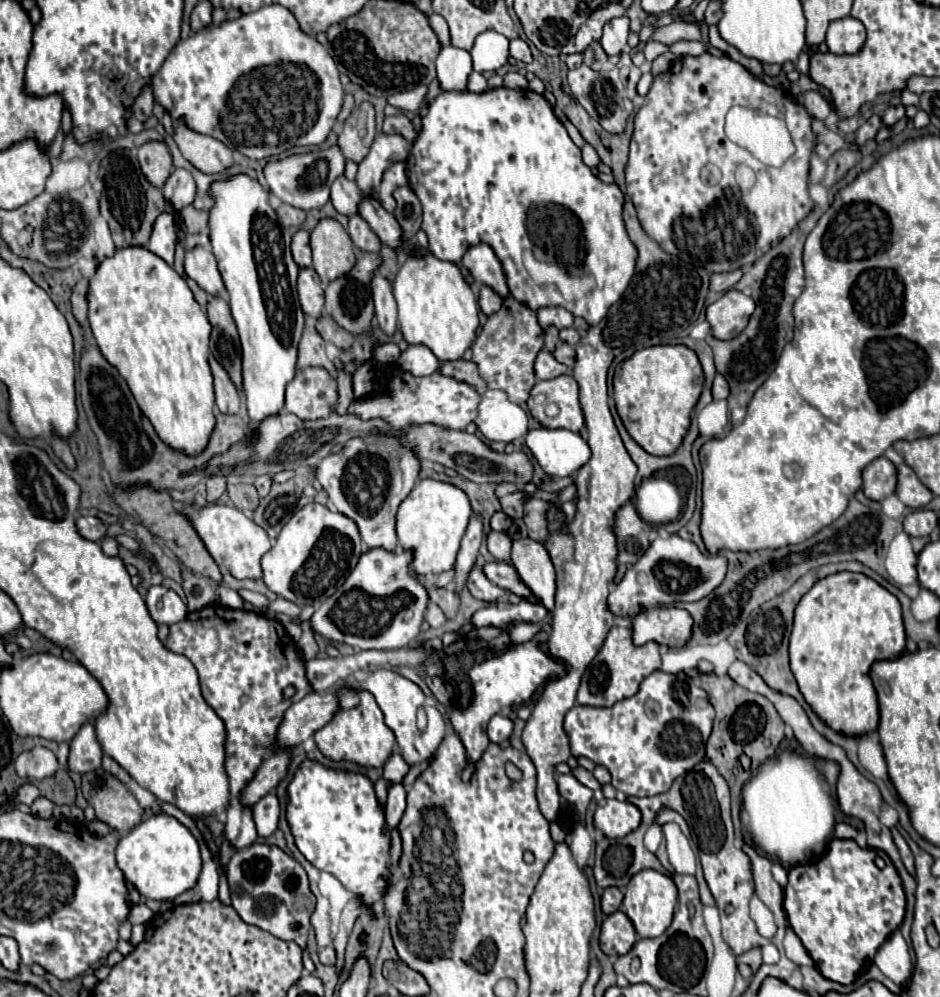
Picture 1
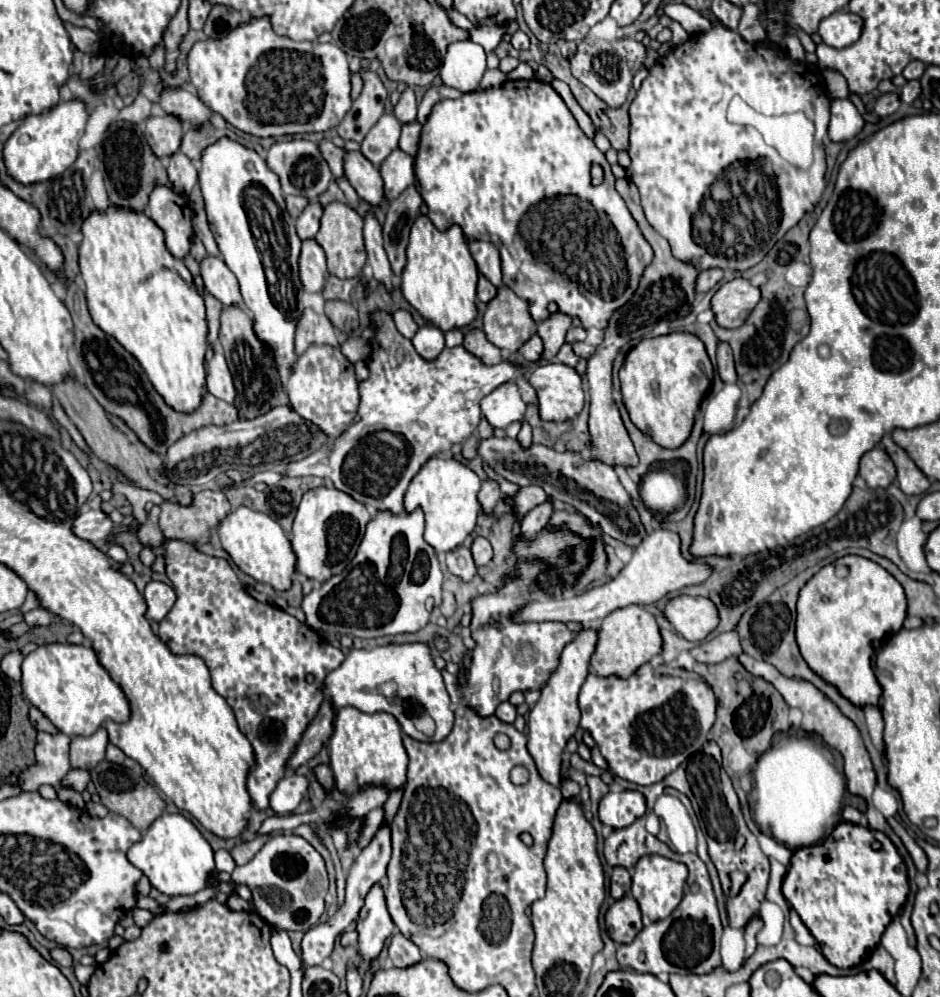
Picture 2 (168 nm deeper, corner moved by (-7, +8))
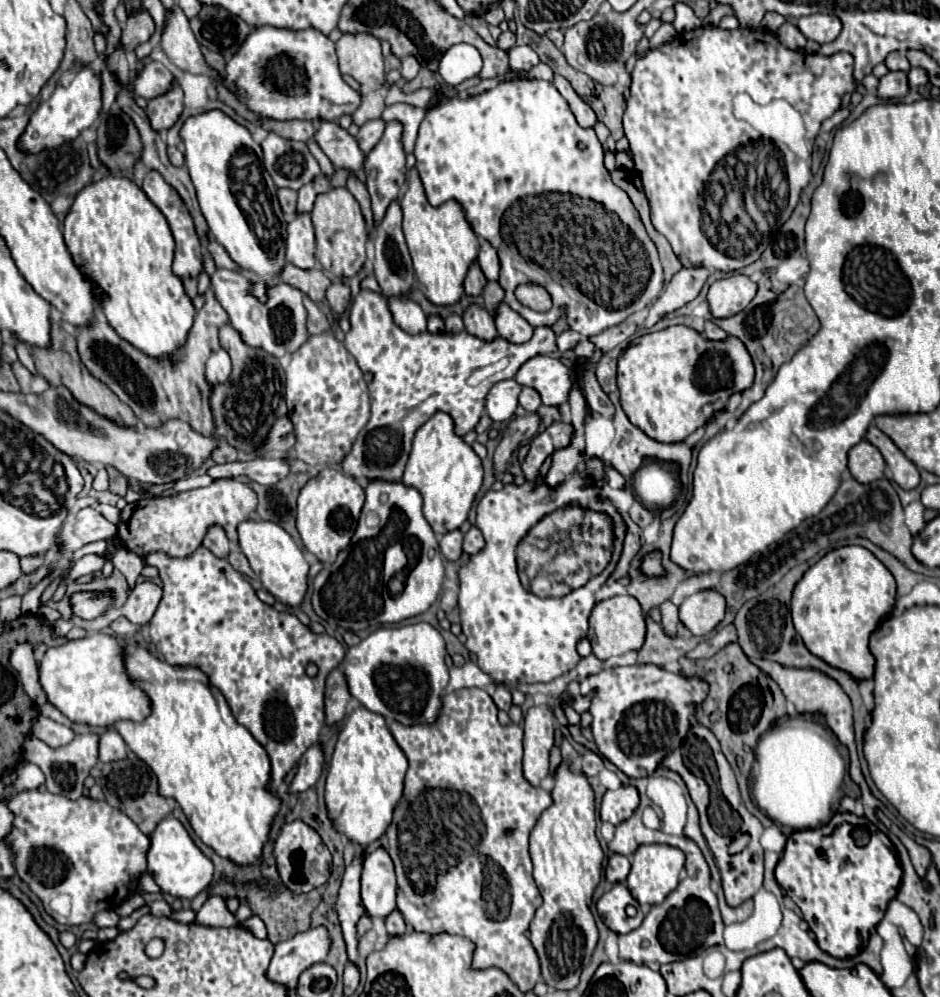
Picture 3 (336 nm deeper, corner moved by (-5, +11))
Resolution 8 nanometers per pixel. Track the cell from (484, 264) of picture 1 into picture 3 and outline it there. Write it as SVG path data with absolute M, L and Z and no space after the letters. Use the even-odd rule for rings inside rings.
M478 238L480 242L480 252L478 252L478 264L482 268L482 272L486 274L488 280L498 280L498 272L500 272L500 262L498 262L498 254L494 250L494 246L484 240L484 238Z

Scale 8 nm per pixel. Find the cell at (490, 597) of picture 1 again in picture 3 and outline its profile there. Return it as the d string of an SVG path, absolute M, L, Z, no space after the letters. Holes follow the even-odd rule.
M458 530L458 532L448 532L446 536L442 536L440 538L440 550L442 550L442 554L446 556L446 560L450 560L450 562L458 562L460 560L460 556L462 556L462 532Z

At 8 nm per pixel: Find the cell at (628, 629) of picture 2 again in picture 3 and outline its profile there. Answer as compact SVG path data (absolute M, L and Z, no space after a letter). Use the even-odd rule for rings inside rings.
M614 596L610 600L598 602L590 614L588 640L592 644L594 656L602 662L612 656L622 656L626 652L640 650L646 640L646 614L638 600L632 596Z

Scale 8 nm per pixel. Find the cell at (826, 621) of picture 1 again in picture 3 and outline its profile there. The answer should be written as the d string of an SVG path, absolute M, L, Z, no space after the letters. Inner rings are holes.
M844 546L828 552L796 584L792 618L806 648L826 664L844 670L854 680L874 674L874 660L866 660L866 644L876 626L896 604L896 582L890 570L866 548Z

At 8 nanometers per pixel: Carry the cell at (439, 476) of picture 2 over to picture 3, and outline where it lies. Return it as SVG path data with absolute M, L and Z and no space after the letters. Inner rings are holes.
M438 412L416 432L402 482L422 494L426 522L438 536L444 536L468 520L468 512L482 486L482 462L474 450L454 434L452 418Z

